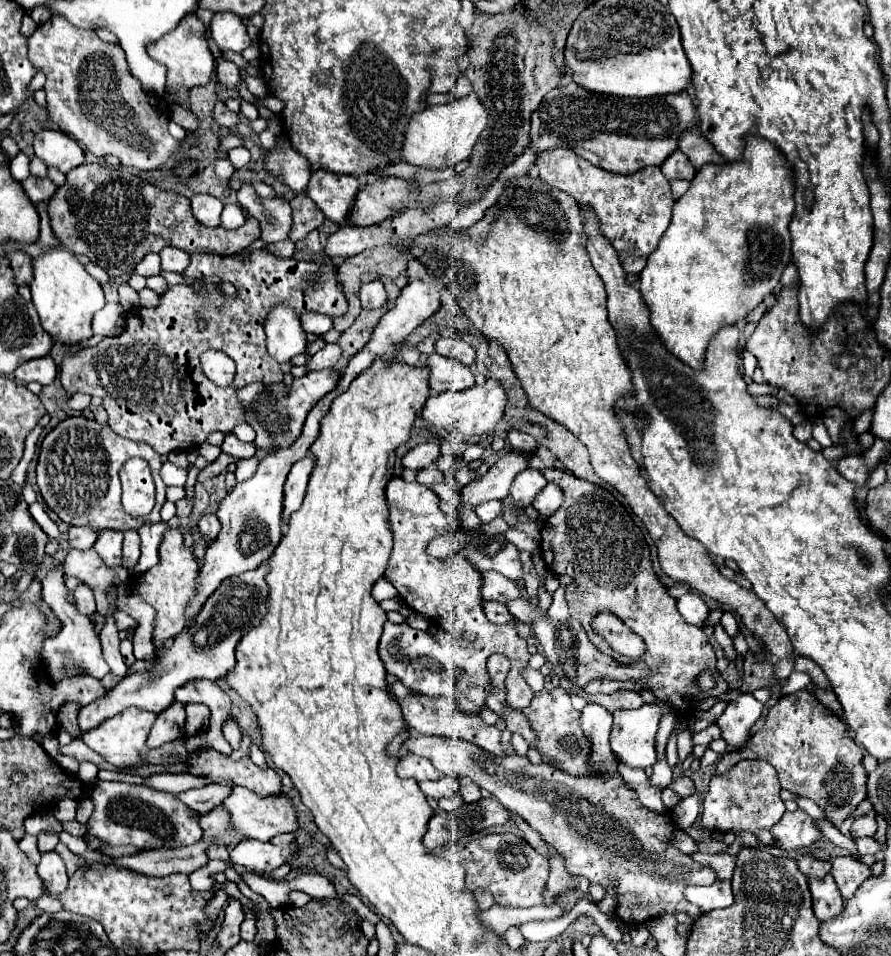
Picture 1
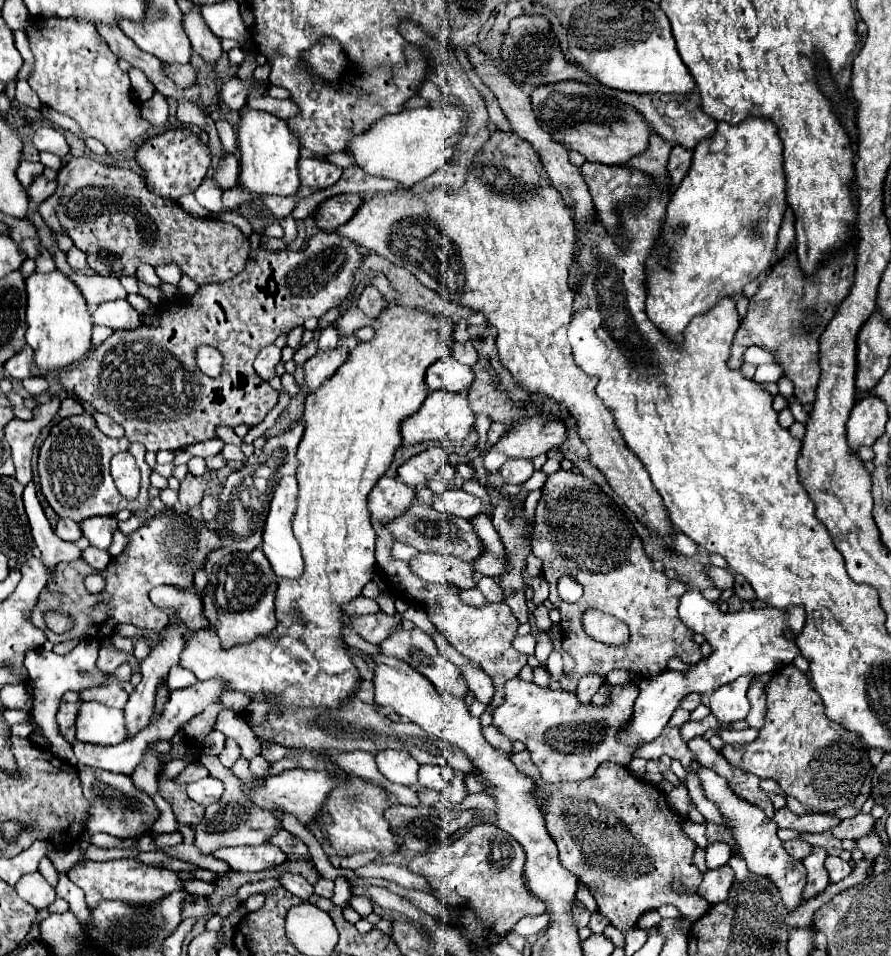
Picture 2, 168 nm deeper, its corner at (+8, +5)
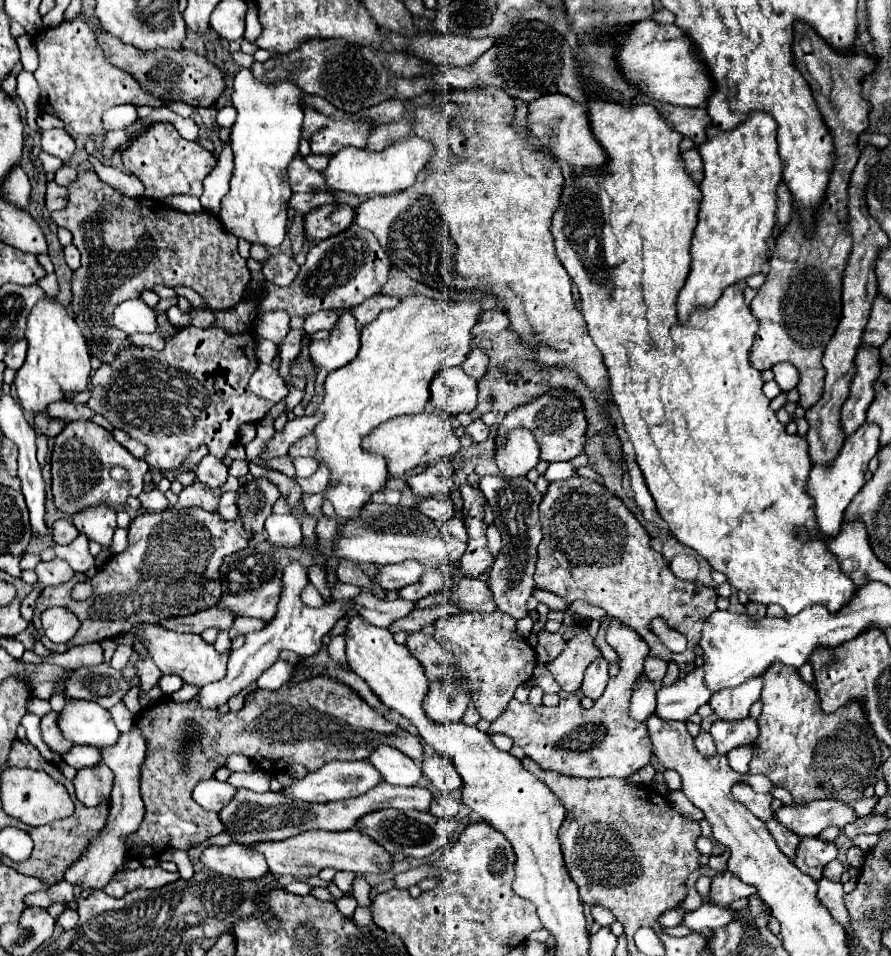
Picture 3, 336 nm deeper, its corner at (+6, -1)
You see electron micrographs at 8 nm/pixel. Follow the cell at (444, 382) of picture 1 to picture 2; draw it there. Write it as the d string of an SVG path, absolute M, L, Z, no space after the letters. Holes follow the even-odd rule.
M447 356L437 360L425 378L429 390L447 390L447 392L463 392L473 384L473 370L455 358Z

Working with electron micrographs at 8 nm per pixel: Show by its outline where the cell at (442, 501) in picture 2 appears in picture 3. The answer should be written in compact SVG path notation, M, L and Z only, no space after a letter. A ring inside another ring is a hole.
M427 498L419 504L419 512L429 516L431 520L437 520L437 522L445 524L453 516L453 504L451 502L441 502L437 498Z

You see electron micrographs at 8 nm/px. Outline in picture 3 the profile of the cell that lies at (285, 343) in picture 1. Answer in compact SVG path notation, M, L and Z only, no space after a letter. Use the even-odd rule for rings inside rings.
M259 364L255 374L251 376L249 388L259 398L265 398L271 402L279 402L289 394L283 378L279 376L279 370L275 370L271 364Z

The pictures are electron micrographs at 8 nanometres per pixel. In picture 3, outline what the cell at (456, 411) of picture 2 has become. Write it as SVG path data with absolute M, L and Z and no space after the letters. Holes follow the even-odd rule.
M429 408L421 414L399 416L399 418L393 418L389 422L381 424L379 428L375 428L375 432L367 440L363 440L363 446L371 452L383 454L389 464L389 478L395 478L395 476L401 476L401 474L413 470L419 464L431 462L435 458L453 456L461 448L461 442L451 424L451 418L441 416L441 412L437 408Z

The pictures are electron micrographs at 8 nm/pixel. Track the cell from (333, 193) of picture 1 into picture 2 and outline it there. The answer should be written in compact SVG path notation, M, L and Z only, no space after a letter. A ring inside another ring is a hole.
M301 158L299 164L297 164L297 170L299 170L301 184L309 186L313 190L333 186L343 174L341 168L329 164L323 158Z

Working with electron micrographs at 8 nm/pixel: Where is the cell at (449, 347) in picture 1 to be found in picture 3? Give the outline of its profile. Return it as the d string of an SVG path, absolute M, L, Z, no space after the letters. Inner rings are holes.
M475 348L475 350L471 350L469 356L463 360L461 368L463 368L463 372L469 374L471 378L479 380L479 378L483 376L483 372L487 370L487 356L483 354L483 350Z

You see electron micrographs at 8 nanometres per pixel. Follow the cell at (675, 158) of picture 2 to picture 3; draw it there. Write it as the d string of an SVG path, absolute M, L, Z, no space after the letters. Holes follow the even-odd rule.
M691 148L691 150L683 152L681 158L683 158L685 170L687 170L687 174L691 176L691 180L693 180L695 184L699 184L699 182L703 180L703 162L701 162L701 156L699 156L697 148Z

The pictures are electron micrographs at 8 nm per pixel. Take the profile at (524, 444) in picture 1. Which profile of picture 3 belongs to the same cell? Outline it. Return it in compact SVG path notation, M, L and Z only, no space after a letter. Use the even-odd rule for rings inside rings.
M473 420L465 432L475 440L475 442L485 442L489 438L489 426L485 426L481 420Z

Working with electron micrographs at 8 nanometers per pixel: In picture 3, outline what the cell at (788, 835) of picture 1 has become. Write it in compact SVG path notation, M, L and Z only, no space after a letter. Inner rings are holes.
M821 800L811 804L791 804L775 812L775 820L797 836L817 836L827 826L843 828L855 820L853 810L837 800Z

